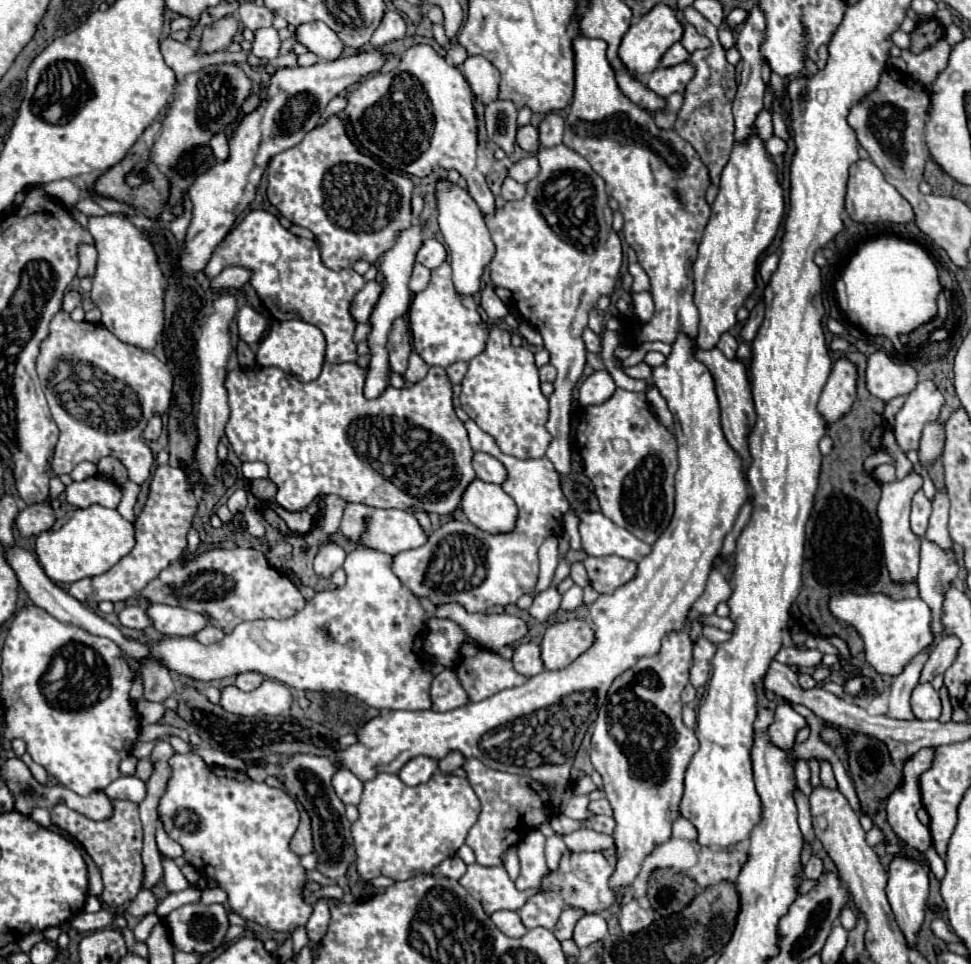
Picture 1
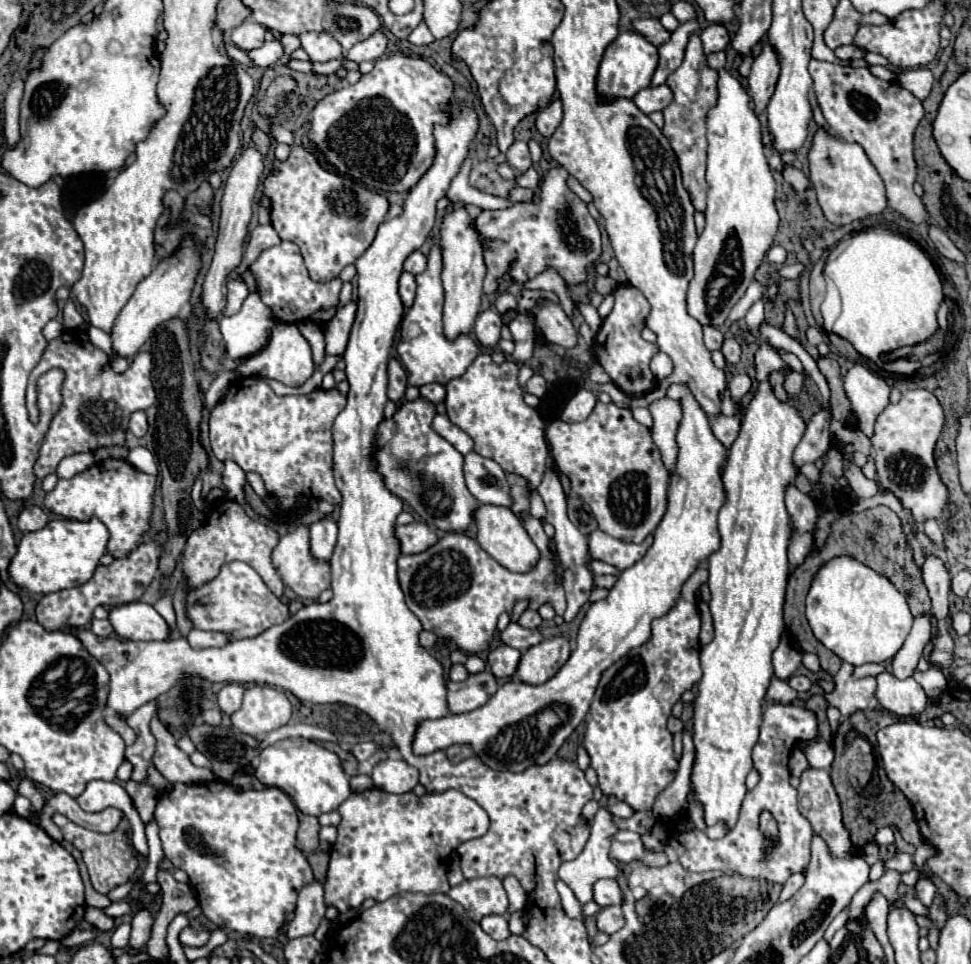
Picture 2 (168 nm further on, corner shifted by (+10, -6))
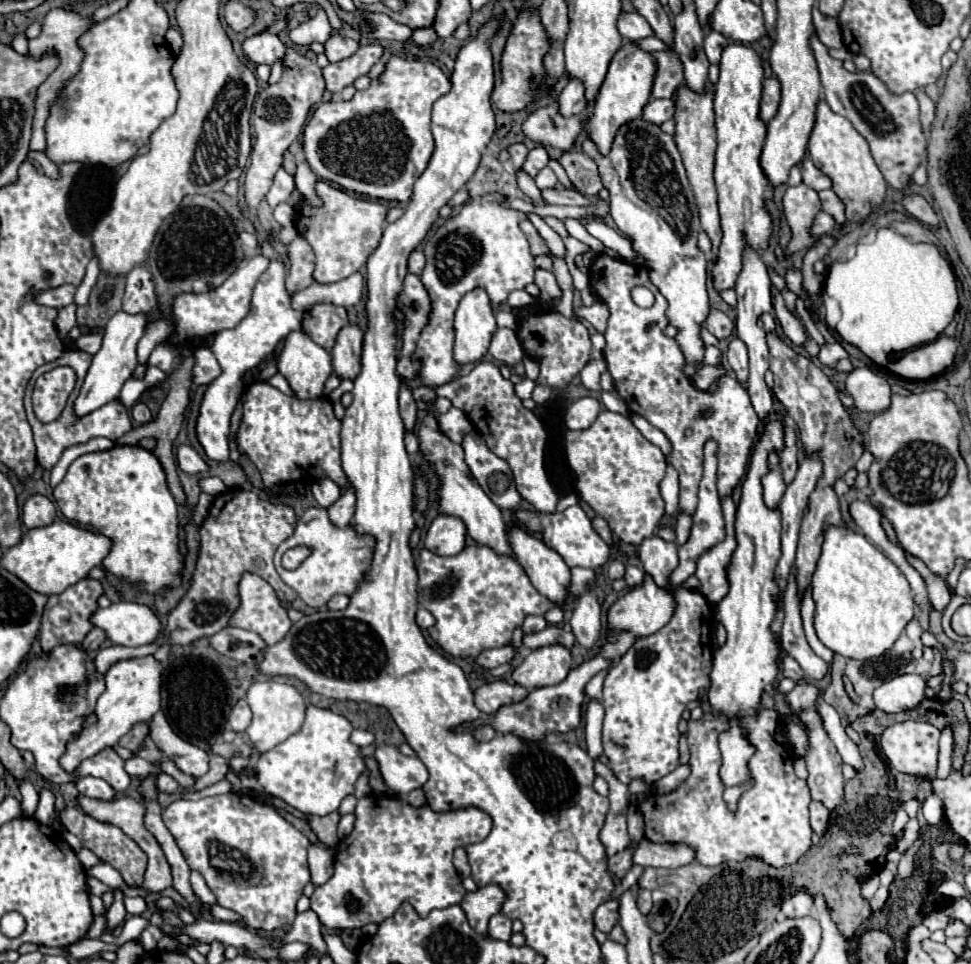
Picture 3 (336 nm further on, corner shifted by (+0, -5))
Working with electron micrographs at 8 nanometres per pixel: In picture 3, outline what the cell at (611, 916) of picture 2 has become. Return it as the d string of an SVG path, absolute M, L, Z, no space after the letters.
M609 900L609 902L601 904L601 906L597 908L593 920L595 920L595 926L597 926L601 932L609 934L609 930L613 930L613 926L617 924L617 900Z

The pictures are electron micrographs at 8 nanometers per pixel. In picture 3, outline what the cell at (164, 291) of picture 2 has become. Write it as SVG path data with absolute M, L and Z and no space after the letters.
M119 310L105 326L105 338L103 338L103 346L101 350L93 356L91 368L85 376L85 382L81 386L81 394L75 400L75 414L77 416L85 416L97 408L101 408L103 404L107 404L109 400L117 398L121 392L123 382L133 374L135 366L137 366L137 344L145 334L145 328L149 324L149 312L139 312L139 314L127 314L123 310Z

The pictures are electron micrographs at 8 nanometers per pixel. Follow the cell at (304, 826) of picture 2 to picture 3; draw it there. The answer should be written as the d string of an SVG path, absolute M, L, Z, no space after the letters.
M327 814L327 816L309 816L309 826L311 830L317 834L319 842L325 846L335 846L337 842L337 822L339 822L339 814Z

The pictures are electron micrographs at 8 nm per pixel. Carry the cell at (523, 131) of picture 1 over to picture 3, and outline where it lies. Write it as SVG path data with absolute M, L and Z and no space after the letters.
M535 146L533 150L529 150L527 154L527 160L523 164L523 170L529 174L529 176L535 176L541 168L545 168L549 162L549 154L543 146Z

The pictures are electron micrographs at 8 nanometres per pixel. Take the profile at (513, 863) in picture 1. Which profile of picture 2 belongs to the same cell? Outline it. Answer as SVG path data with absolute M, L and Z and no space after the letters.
M511 875L507 879L503 879L503 887L509 895L509 907L507 907L507 915L521 911L523 909L523 887L519 887L519 883L515 883L515 879L511 879Z

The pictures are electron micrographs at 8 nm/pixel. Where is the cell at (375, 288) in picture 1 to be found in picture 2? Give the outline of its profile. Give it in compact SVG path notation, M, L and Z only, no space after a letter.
M347 303L347 305L345 305L343 309L339 309L337 315L327 323L327 327L323 329L327 355L337 355L337 357L341 357L341 355L345 353L353 319L355 319L355 303Z

